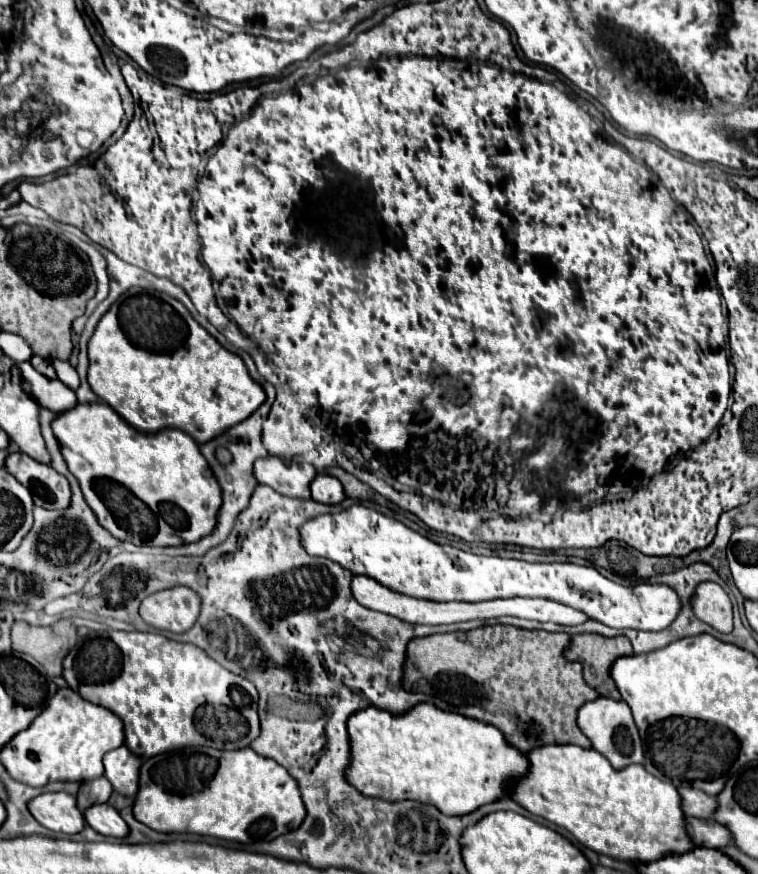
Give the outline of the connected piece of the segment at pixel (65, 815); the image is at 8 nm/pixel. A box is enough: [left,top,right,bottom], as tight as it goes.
[27,792,85,834]

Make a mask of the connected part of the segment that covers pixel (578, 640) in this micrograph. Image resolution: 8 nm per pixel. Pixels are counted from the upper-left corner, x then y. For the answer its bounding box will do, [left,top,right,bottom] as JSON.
[563,634,633,700]

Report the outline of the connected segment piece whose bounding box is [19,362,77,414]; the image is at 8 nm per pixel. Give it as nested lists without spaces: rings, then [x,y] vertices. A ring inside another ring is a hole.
[[[29,362],[19,364],[19,368],[23,372],[23,378],[31,384],[31,392],[41,406],[59,414],[59,412],[65,412],[77,404],[75,392],[71,388],[67,388],[63,382],[59,382],[57,378],[49,380],[45,376],[39,376],[33,370],[33,366],[29,366]]]

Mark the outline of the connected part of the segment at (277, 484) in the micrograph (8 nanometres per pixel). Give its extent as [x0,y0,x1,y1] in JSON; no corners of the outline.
[253,458,317,498]

